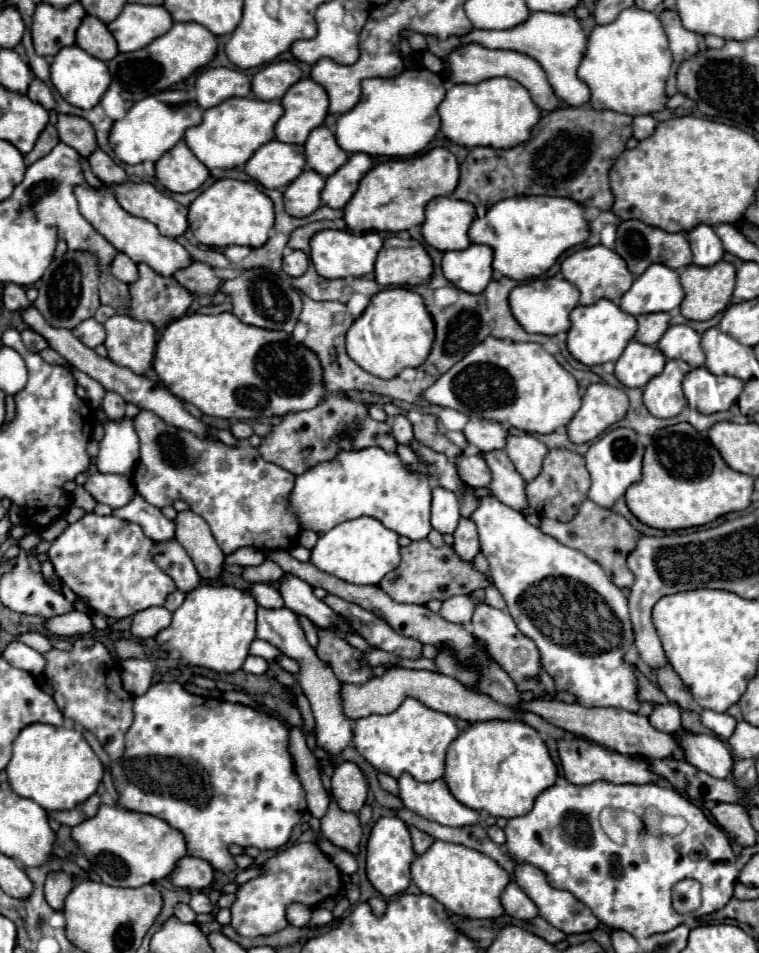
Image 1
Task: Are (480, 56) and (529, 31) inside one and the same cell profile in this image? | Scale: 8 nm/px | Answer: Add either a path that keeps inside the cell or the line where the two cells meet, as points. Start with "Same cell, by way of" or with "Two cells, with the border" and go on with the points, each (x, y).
Two cells, with the border (460, 46), (477, 43), (477, 45), (487, 47), (487, 49), (518, 51), (533, 57), (545, 70), (549, 83), (560, 101)

